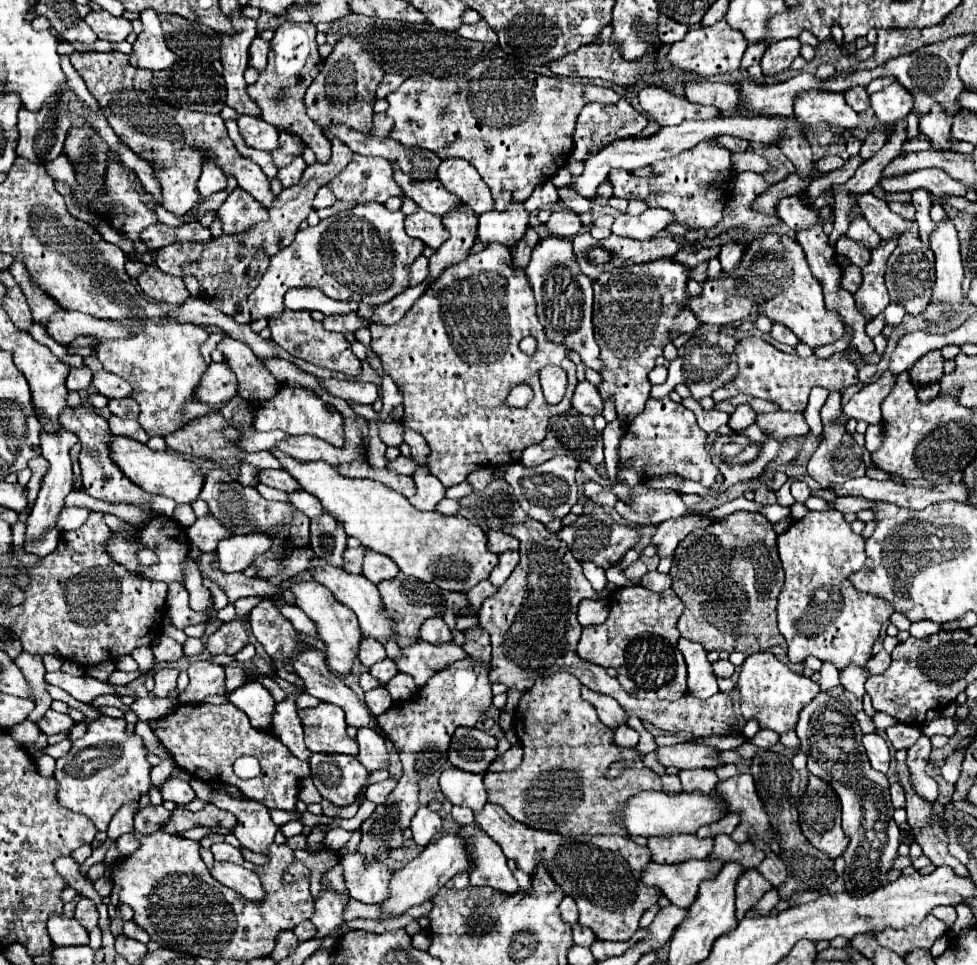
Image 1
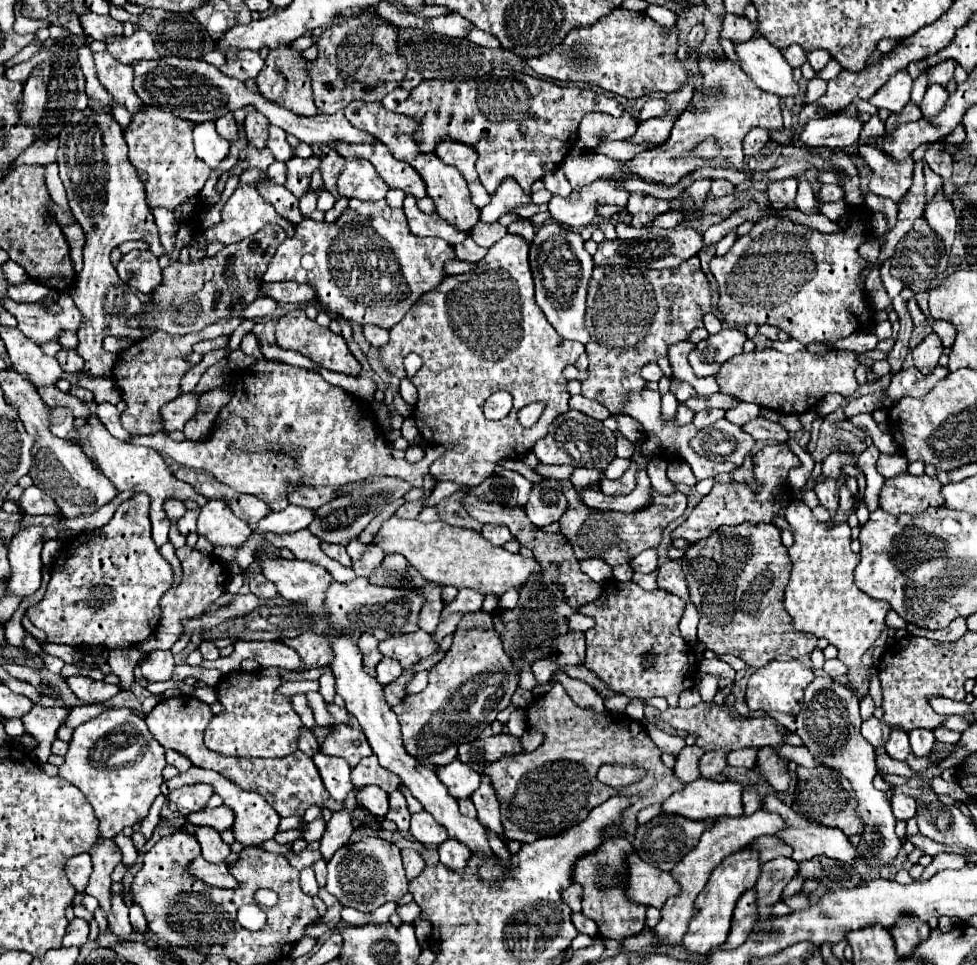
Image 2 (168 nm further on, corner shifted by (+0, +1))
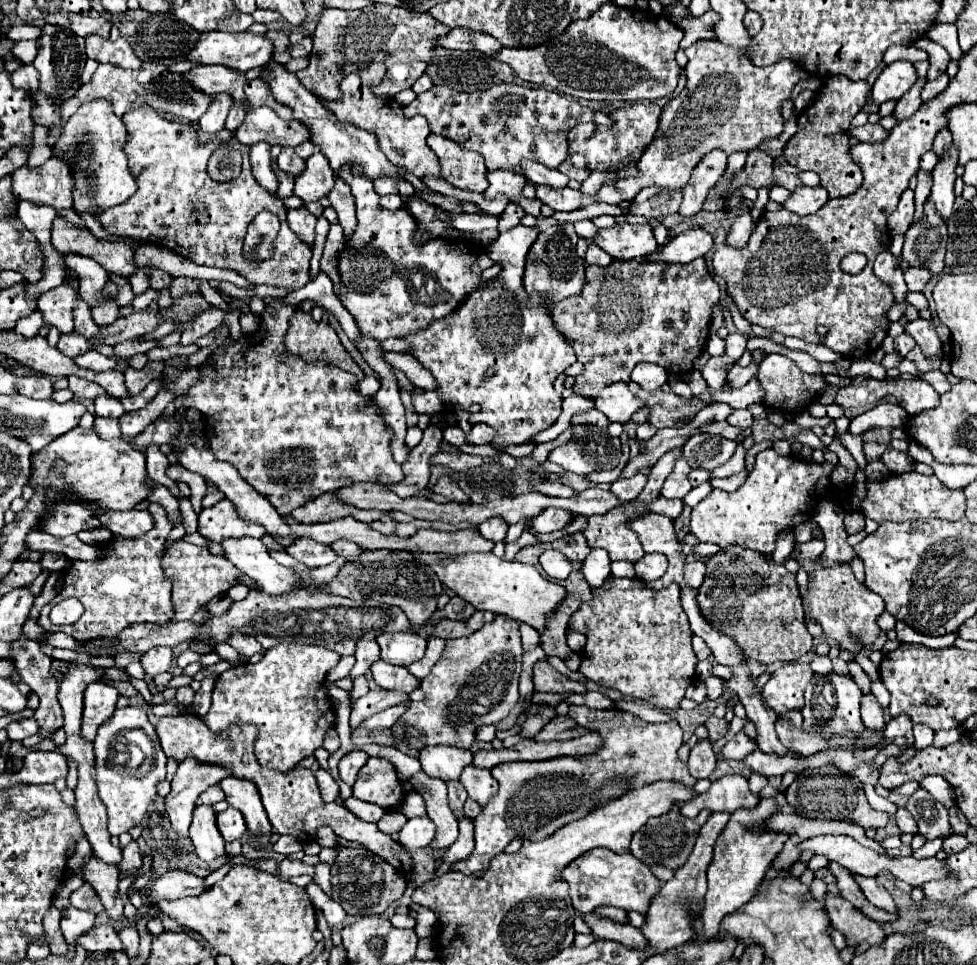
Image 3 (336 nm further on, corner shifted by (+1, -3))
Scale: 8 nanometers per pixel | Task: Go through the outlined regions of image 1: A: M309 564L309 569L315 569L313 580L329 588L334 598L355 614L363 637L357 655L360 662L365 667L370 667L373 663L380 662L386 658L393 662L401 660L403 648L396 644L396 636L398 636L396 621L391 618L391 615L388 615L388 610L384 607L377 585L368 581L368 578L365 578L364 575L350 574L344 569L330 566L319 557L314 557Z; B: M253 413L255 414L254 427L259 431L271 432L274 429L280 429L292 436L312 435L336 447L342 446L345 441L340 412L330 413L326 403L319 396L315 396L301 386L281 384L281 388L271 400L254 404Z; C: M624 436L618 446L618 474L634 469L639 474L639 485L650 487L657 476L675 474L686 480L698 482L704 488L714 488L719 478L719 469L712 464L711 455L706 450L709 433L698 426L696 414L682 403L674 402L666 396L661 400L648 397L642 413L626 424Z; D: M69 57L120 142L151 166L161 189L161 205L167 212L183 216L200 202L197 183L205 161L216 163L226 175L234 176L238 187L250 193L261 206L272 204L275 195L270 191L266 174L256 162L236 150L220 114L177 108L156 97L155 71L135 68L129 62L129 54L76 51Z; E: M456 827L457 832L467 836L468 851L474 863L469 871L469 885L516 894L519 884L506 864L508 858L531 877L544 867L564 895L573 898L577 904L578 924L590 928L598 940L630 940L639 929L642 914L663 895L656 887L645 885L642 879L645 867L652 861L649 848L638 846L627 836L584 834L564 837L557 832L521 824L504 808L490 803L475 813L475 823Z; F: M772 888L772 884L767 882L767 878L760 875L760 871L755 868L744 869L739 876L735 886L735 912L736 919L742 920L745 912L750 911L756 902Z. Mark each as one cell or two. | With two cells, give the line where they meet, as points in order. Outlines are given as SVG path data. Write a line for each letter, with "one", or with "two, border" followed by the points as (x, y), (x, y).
A: two, border (363, 637), (375, 638), (383, 647), (387, 657)
B: one
C: one
D: one
E: two, border (474, 823), (497, 844), (507, 858)
F: one

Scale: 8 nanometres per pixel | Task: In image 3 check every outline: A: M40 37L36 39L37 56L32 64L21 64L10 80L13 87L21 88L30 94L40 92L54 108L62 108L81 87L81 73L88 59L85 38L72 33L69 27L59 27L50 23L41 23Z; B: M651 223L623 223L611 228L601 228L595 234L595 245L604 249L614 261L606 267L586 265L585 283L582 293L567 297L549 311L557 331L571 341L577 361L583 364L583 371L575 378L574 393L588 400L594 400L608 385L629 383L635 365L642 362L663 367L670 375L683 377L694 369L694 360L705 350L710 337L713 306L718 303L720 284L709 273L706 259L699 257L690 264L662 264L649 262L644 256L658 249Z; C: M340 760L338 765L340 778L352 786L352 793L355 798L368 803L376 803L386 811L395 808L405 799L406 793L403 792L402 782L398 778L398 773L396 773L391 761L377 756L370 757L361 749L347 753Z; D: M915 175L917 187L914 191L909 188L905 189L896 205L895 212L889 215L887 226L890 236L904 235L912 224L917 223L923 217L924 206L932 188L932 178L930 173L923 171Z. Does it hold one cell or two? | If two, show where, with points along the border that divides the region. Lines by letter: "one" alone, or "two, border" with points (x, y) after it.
A: two, border (32, 63), (37, 72), (38, 91)
B: two, border (642, 259), (637, 256), (627, 260), (614, 260)
C: two, border (369, 756), (358, 770), (352, 786)
D: two, border (914, 191), (913, 207), (912, 223)

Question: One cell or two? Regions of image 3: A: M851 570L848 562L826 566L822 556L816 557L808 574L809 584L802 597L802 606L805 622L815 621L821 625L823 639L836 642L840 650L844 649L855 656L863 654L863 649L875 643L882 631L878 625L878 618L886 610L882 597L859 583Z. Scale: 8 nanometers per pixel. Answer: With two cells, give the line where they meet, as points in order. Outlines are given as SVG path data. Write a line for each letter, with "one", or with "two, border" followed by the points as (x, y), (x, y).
A: one

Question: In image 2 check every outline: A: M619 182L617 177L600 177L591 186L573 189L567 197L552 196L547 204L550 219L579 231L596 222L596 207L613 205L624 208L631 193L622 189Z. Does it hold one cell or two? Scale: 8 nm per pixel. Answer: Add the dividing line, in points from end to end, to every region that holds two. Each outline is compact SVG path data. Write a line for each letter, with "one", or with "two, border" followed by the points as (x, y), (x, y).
A: one

